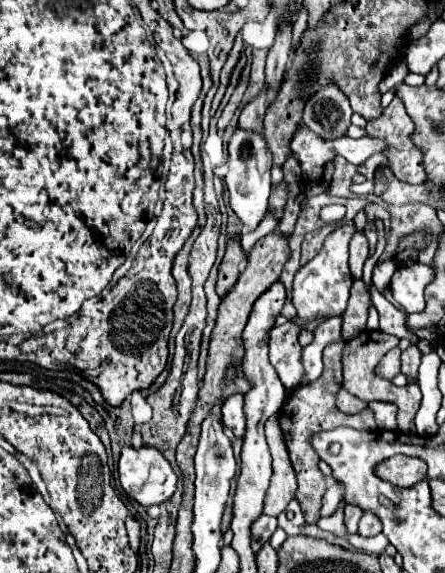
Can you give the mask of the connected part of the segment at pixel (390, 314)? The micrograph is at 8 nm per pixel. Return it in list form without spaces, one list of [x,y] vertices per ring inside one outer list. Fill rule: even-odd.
[[[372,284],[370,288],[371,300],[379,313],[379,329],[385,333],[397,337],[406,338],[411,343],[419,341],[419,338],[410,333],[405,325],[407,314],[402,313],[389,303]]]

